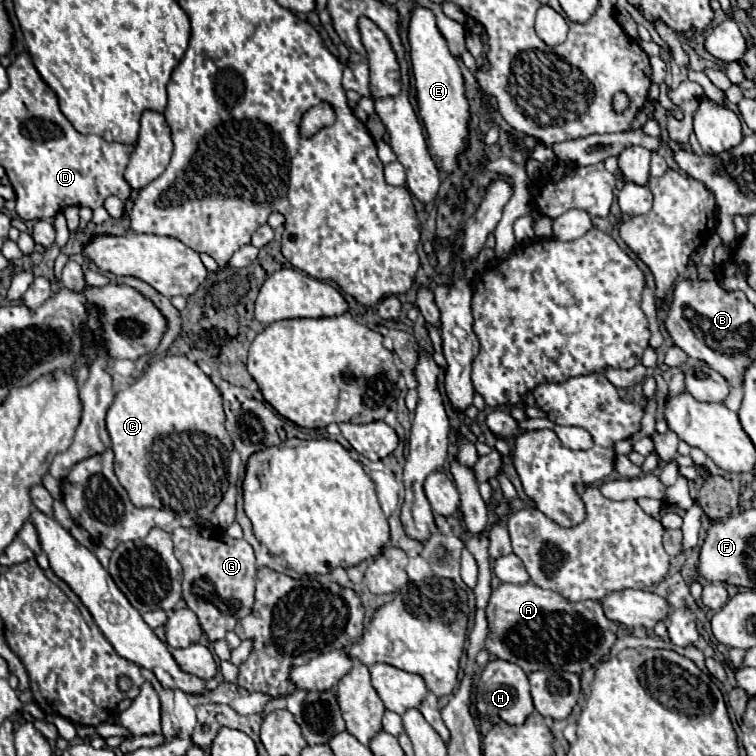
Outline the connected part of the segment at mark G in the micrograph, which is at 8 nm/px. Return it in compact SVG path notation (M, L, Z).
M176 528L172 532L174 552L184 568L182 598L186 606L198 616L202 630L210 642L224 640L236 622L250 614L254 604L254 550L240 538L230 538L224 530L210 528Z

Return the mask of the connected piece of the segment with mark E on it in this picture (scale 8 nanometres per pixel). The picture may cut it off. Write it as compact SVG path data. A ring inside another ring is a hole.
M416 8L408 26L410 58L416 78L416 100L420 106L420 116L428 130L428 148L440 158L444 172L454 172L458 168L458 154L466 148L468 134L468 100L464 96L464 80L456 58L450 54L446 40L436 28L436 18L426 8Z

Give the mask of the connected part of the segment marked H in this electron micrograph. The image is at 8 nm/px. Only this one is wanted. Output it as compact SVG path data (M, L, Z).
M500 658L488 662L488 666L480 674L480 682L476 688L476 706L478 706L480 714L486 714L490 718L490 722L504 720L514 726L524 724L524 720L534 712L530 684L528 684L524 670L516 664L500 660Z

